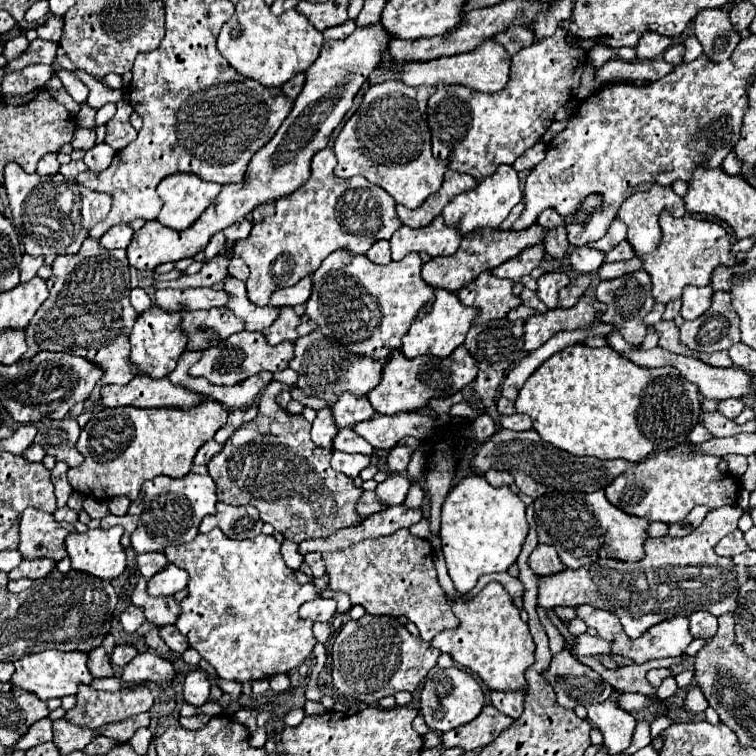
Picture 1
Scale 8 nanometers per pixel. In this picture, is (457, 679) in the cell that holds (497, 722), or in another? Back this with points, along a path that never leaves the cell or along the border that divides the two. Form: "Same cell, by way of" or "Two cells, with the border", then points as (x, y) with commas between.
Two cells, with the border (441, 734), (466, 725), (469, 721), (474, 721), (475, 717), (478, 717), (479, 713), (484, 709), (484, 706)

